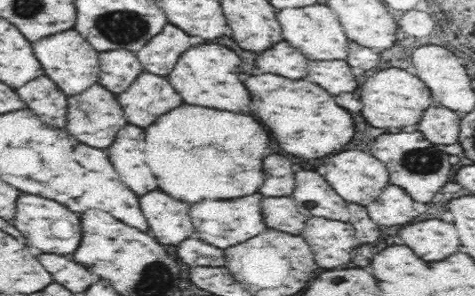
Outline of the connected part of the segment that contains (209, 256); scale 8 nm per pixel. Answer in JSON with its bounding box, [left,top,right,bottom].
[177,236,227,266]

